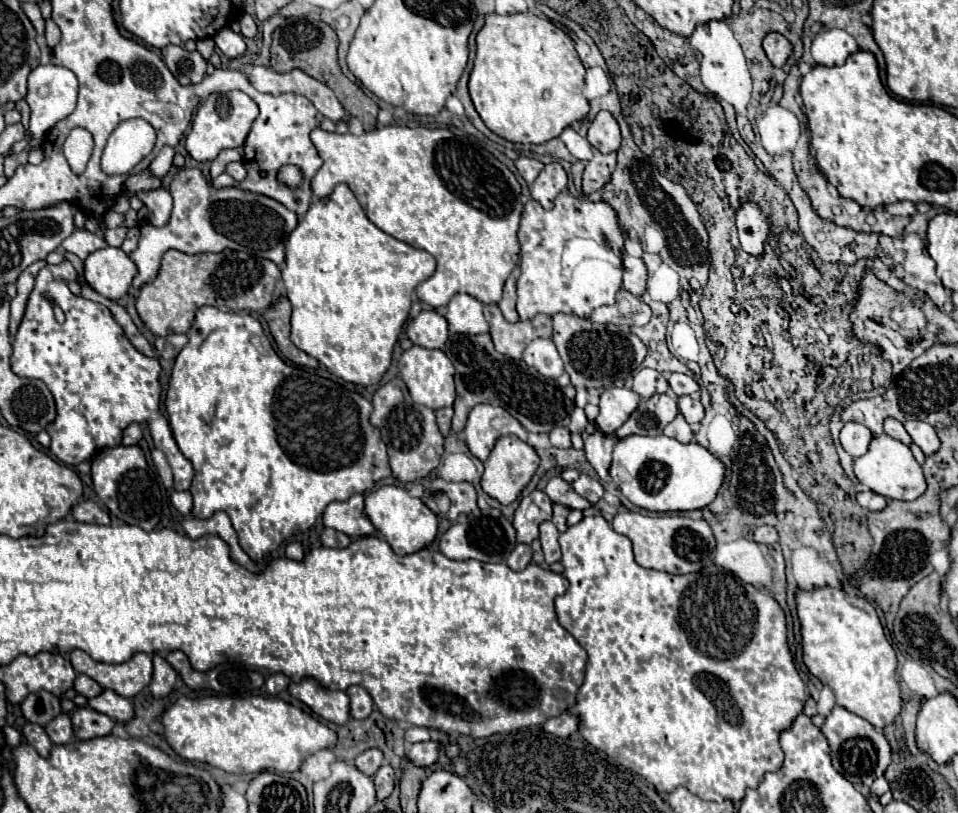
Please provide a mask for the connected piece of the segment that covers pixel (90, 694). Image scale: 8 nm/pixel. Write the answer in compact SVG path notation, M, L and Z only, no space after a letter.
M83 674L77 676L75 690L77 690L77 694L81 694L85 698L95 698L95 696L99 696L103 692L103 688L95 680L91 680L89 676L83 676Z

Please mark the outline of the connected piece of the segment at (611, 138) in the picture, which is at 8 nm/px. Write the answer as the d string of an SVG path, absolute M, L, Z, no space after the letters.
M601 110L595 120L589 126L589 134L587 140L591 142L591 146L595 146L599 152L609 154L609 152L617 152L619 144L621 144L621 132L619 132L619 124L615 122L615 118Z

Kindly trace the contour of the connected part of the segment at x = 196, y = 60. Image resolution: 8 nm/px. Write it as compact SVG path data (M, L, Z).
M167 46L161 50L167 68L177 74L181 84L197 84L203 80L207 70L207 60L197 52L187 52L181 46Z

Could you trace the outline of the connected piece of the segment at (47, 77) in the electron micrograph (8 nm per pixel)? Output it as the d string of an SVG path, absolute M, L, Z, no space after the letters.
M41 64L37 66L29 76L29 92L27 92L27 104L31 108L31 124L29 134L37 140L43 140L45 134L65 116L69 116L75 110L77 104L77 78L71 70L55 64Z

